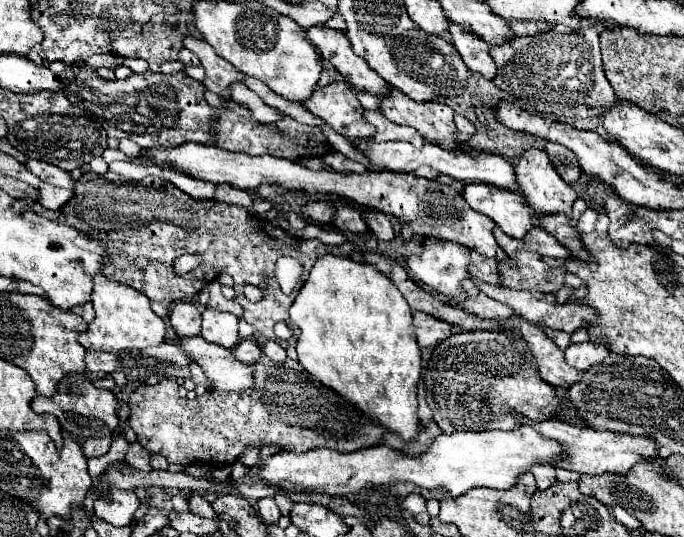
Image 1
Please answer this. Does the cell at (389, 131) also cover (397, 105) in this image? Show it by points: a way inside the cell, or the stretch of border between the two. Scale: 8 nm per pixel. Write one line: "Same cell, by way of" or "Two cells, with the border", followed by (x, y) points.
Two cells, with the border (381, 112), (390, 122), (395, 122), (402, 126), (411, 126), (420, 133), (425, 142)

